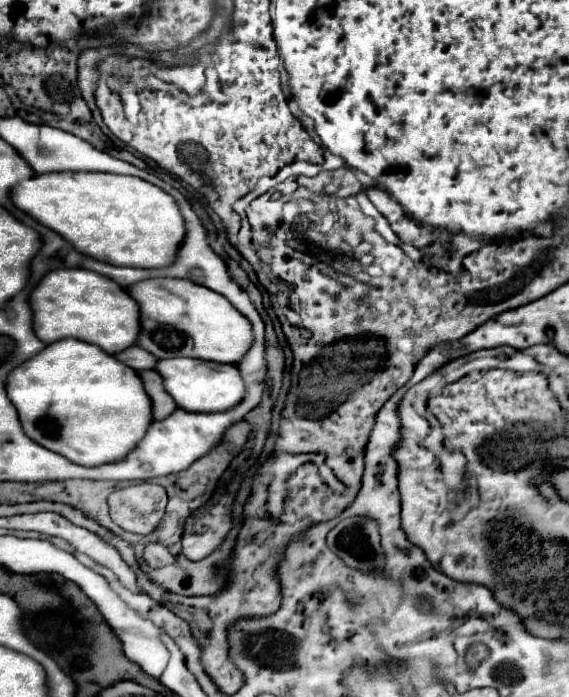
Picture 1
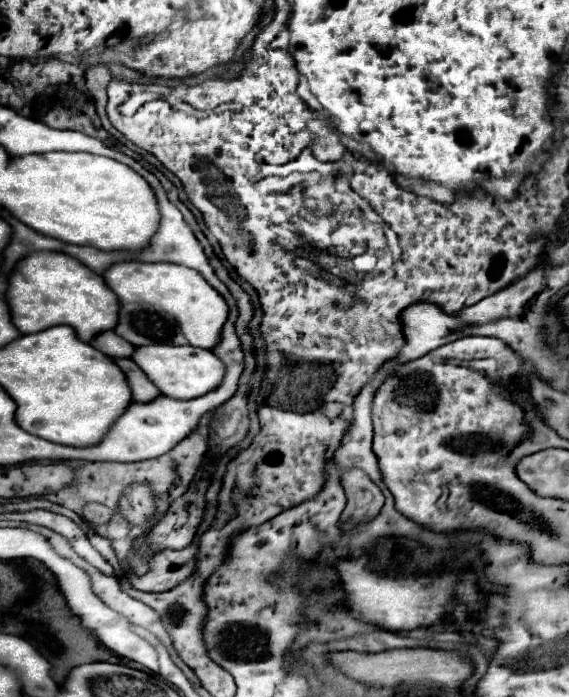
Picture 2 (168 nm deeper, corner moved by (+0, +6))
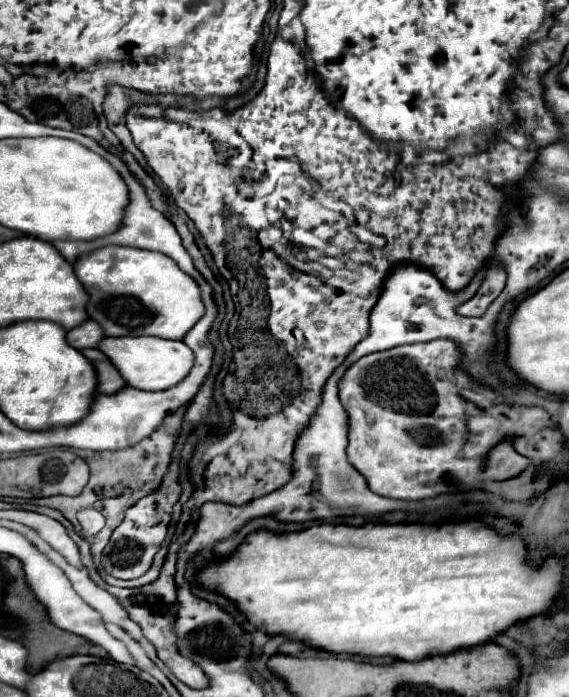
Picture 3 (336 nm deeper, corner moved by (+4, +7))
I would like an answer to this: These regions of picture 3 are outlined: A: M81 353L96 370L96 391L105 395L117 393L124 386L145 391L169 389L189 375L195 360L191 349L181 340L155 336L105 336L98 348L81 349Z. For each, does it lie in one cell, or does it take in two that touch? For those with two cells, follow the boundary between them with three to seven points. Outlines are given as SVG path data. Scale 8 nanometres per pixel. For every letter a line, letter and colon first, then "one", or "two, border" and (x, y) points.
A: two, border (97, 349), (114, 365), (125, 385)

